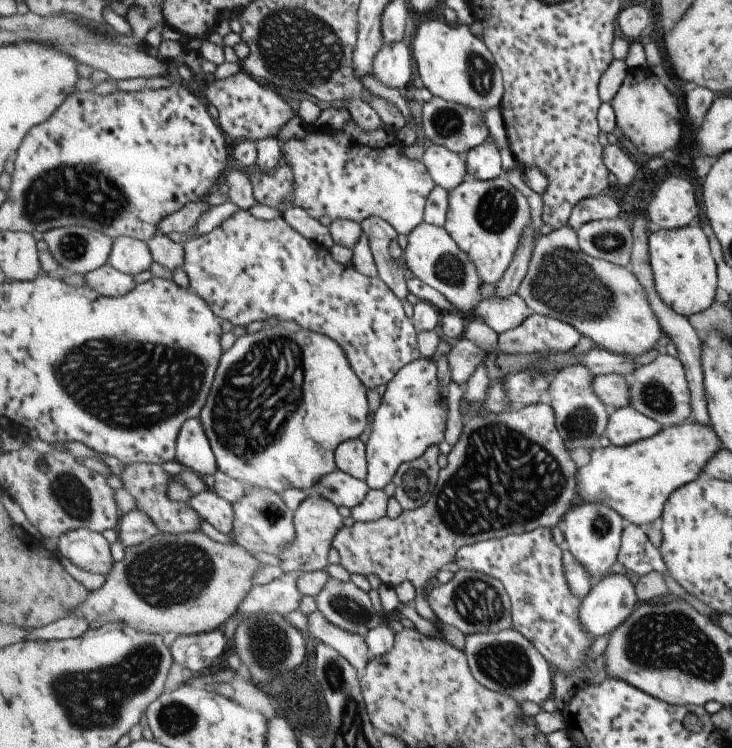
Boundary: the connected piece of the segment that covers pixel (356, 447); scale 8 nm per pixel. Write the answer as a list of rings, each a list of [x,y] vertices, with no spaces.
[[[359,438],[343,442],[335,452],[335,460],[341,471],[347,472],[357,479],[367,479],[367,448]]]

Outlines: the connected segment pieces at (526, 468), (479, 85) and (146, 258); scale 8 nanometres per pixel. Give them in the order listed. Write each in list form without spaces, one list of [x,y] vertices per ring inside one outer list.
[[[531,404],[531,406],[525,406],[525,408],[515,408],[507,410],[507,412],[499,412],[499,414],[482,413],[480,416],[474,416],[471,420],[464,423],[460,438],[448,454],[448,462],[447,467],[440,471],[436,489],[431,494],[428,504],[417,509],[404,510],[395,520],[384,517],[375,521],[354,522],[354,525],[350,528],[349,526],[341,528],[341,531],[337,532],[337,536],[333,540],[333,547],[340,555],[340,564],[349,574],[359,574],[367,578],[371,578],[375,574],[382,583],[391,587],[399,586],[405,580],[410,581],[416,590],[416,598],[413,605],[419,616],[431,622],[431,624],[439,622],[440,619],[429,605],[429,600],[427,600],[428,594],[425,594],[425,586],[427,586],[429,580],[437,577],[437,574],[444,566],[447,566],[449,562],[455,561],[455,556],[458,555],[461,548],[482,541],[503,540],[503,538],[511,535],[524,534],[539,528],[549,528],[552,530],[555,526],[562,525],[570,509],[578,502],[579,482],[577,464],[571,458],[571,450],[566,446],[566,441],[563,440],[562,434],[558,432],[555,412],[551,404]]]
[[[427,20],[420,24],[413,42],[413,52],[418,66],[419,76],[434,97],[445,98],[449,102],[463,104],[467,108],[473,108],[483,114],[491,108],[501,108],[506,96],[506,85],[502,69],[495,60],[495,54],[485,45],[482,38],[479,38],[469,30],[469,25],[449,26],[443,20]]]
[[[132,237],[114,239],[109,263],[123,273],[141,274],[153,266],[154,257],[148,242]]]

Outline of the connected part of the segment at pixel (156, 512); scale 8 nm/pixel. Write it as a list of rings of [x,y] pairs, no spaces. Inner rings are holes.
[[[129,462],[124,465],[124,470],[120,474],[123,478],[125,489],[137,501],[136,508],[143,510],[159,528],[163,534],[183,534],[183,532],[201,531],[202,521],[204,520],[199,516],[199,512],[195,512],[195,508],[189,508],[187,502],[175,502],[169,496],[169,484],[171,484],[171,476],[165,472],[163,466],[155,464],[147,464],[147,462]]]

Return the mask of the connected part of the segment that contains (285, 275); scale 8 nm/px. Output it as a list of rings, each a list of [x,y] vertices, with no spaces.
[[[239,210],[239,212],[235,212],[227,222],[223,222],[219,228],[216,228],[216,230],[213,230],[210,234],[191,236],[191,238],[182,241],[182,243],[183,250],[185,250],[185,262],[183,262],[183,266],[187,276],[189,276],[190,288],[193,292],[197,292],[203,300],[207,300],[207,304],[214,309],[214,312],[217,313],[219,317],[223,320],[233,322],[234,326],[247,327],[251,322],[259,322],[259,320],[267,320],[267,318],[273,318],[273,316],[275,316],[279,321],[287,320],[287,322],[296,322],[301,329],[331,336],[333,340],[337,340],[339,344],[346,349],[347,356],[350,357],[355,372],[359,374],[359,377],[362,378],[369,389],[376,389],[379,388],[379,386],[385,386],[385,384],[389,385],[403,368],[406,368],[409,364],[414,363],[415,360],[419,360],[419,358],[422,357],[418,344],[418,329],[415,328],[413,322],[409,320],[409,314],[405,314],[405,306],[403,306],[402,298],[397,296],[394,290],[380,277],[371,278],[365,276],[365,274],[361,274],[361,272],[357,272],[355,266],[335,262],[332,252],[329,249],[324,249],[316,245],[311,240],[307,240],[303,234],[297,232],[295,228],[291,228],[291,226],[285,222],[283,213],[281,213],[278,218],[275,218],[275,220],[260,220],[259,218],[255,218],[248,210]]]

